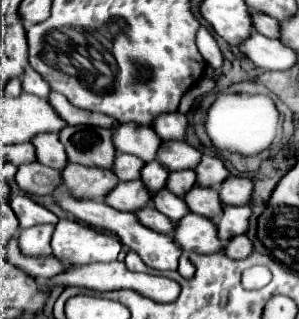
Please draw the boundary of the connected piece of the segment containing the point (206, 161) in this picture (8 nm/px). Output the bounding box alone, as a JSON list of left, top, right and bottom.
[194,156,230,188]

